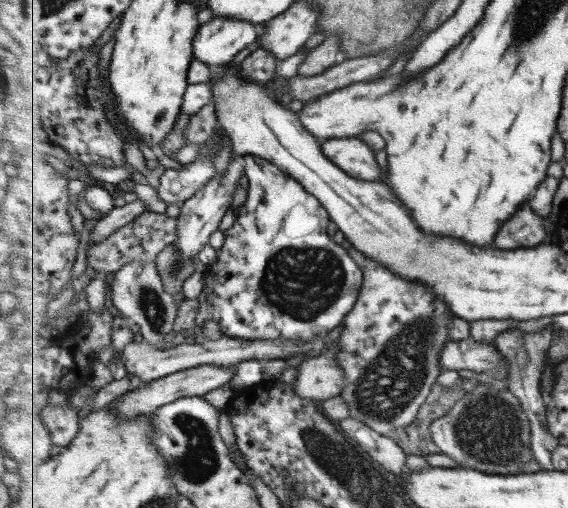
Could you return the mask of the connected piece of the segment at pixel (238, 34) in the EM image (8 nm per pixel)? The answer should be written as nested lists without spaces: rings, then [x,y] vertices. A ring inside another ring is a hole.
[[[217,16],[202,25],[195,39],[195,59],[215,68],[223,67],[260,36],[261,29],[253,21]]]

